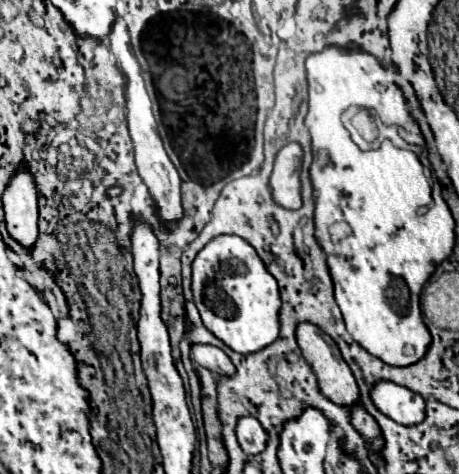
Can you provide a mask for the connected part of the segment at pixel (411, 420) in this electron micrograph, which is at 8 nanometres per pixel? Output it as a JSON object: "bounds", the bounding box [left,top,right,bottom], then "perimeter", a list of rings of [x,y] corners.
{"bounds":[370,380,424,424],"perimeter":[[[378,380],[370,390],[370,398],[384,416],[398,424],[418,424],[424,420],[424,398],[404,386]]]}

